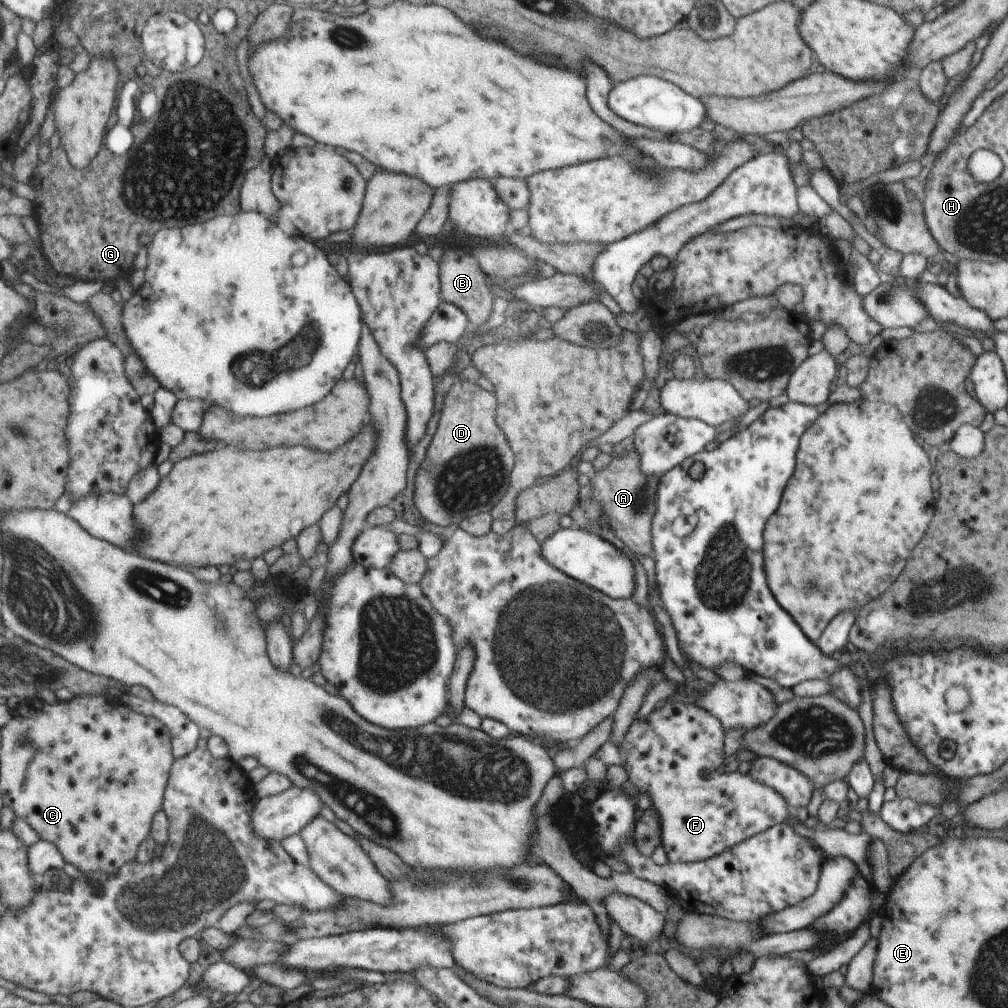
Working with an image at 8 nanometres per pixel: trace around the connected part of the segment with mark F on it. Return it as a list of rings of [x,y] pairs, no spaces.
[[[666,702],[658,705],[641,720],[635,720],[625,732],[619,748],[623,752],[623,768],[635,790],[649,798],[661,824],[661,845],[667,862],[688,863],[710,859],[723,850],[758,835],[787,818],[786,799],[774,788],[759,784],[749,774],[725,772],[721,750],[721,722],[693,703]]]

